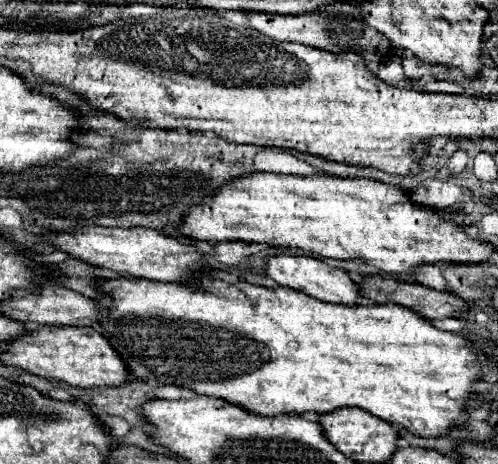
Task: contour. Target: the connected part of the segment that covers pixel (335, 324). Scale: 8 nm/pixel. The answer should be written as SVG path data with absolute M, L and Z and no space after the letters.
M200 274L198 276L200 284L198 288L192 286L182 286L182 284L164 284L164 282L150 282L150 280L138 280L132 282L128 278L118 278L118 280L108 280L102 284L102 290L112 296L110 316L102 322L102 334L110 338L112 346L122 352L126 364L130 366L130 372L138 380L154 380L160 384L176 384L190 388L198 394L208 394L216 398L224 398L232 404L240 404L248 408L250 412L262 414L262 416L278 416L278 414L296 414L302 416L304 412L316 412L316 414L328 414L334 408L348 408L356 406L362 410L368 410L370 414L406 428L408 432L422 436L422 438L440 438L444 434L450 434L452 430L458 428L458 418L462 412L468 412L468 402L474 394L474 384L482 380L482 372L476 366L476 346L468 338L454 334L454 332L444 332L432 326L426 318L418 316L410 308L396 306L396 304L374 304L374 306L342 306L342 304L328 304L322 300L316 300L312 296L306 296L304 292L296 292L284 286L278 288L264 288L264 286L254 286L248 282L236 282L228 284L216 276Z

